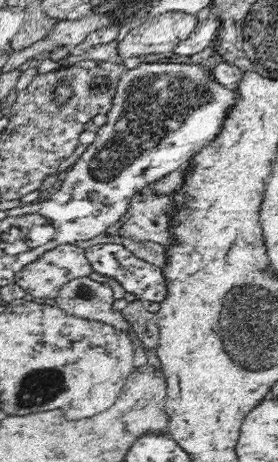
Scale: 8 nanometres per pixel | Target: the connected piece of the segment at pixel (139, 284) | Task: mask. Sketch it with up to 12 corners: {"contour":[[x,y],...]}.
{"contour":[[123,244],[85,248],[92,271],[146,303],[167,295],[163,268]]}

